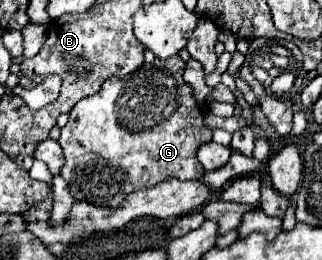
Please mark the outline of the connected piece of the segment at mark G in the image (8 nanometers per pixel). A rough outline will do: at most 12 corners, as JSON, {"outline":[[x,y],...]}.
{"outline":[[185,62],[79,100],[57,140],[75,200],[199,180]]}

